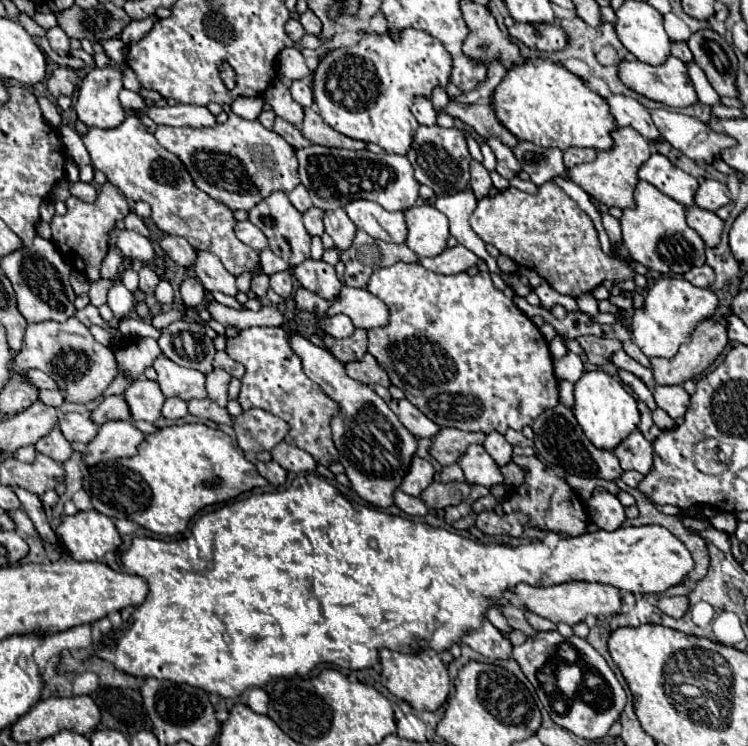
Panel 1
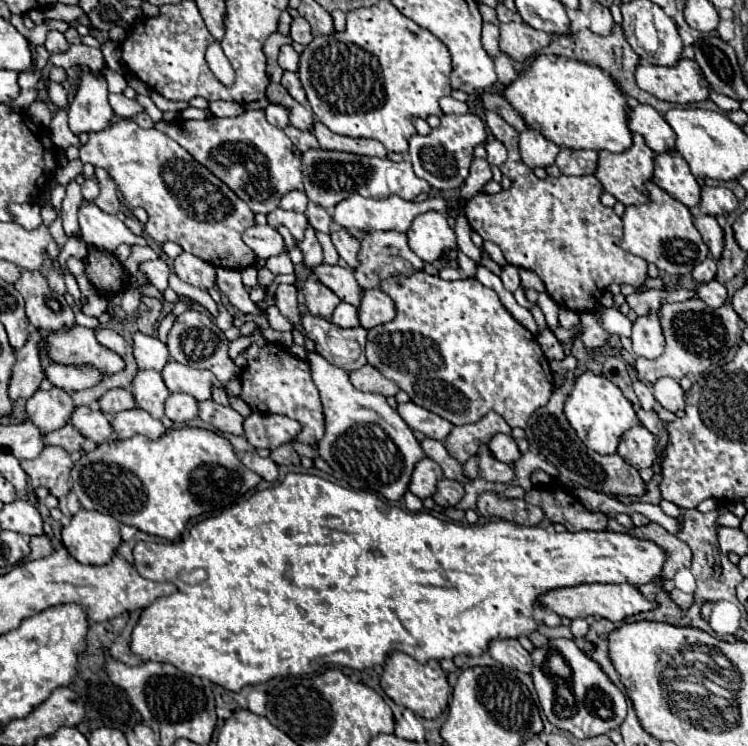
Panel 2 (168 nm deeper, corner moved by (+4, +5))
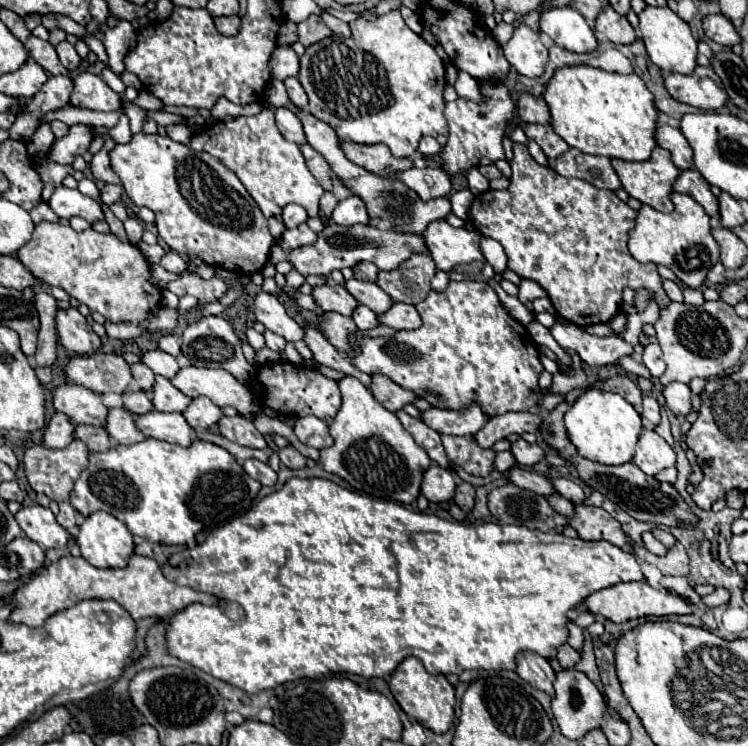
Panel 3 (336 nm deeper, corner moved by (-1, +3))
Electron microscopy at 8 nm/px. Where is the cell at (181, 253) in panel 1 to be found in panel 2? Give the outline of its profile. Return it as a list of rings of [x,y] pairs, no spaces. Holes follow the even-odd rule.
[[[181,252],[173,260],[173,270],[187,284],[199,288],[211,288],[215,284],[215,266],[189,252]]]

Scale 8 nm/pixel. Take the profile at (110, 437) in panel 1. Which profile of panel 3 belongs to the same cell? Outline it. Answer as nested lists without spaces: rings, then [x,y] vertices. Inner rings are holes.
[[[154,410],[152,414],[138,416],[136,422],[144,430],[144,434],[164,442],[172,442],[172,444],[188,448],[196,440],[194,428],[186,422],[184,414],[164,414]]]

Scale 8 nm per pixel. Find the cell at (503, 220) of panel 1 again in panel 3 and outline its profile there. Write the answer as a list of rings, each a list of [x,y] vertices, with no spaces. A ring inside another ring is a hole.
[[[514,142],[514,160],[512,160],[512,178],[506,190],[486,190],[478,194],[470,206],[468,218],[472,226],[482,234],[498,240],[508,256],[508,268],[520,278],[538,282],[548,298],[552,300],[556,314],[576,326],[590,326],[600,322],[610,322],[622,304],[622,290],[648,288],[652,300],[658,302],[660,310],[670,304],[662,288],[662,278],[656,270],[656,264],[640,264],[628,252],[628,232],[634,228],[638,212],[632,210],[610,190],[596,190],[580,178],[564,178],[552,168],[538,164],[524,144]]]

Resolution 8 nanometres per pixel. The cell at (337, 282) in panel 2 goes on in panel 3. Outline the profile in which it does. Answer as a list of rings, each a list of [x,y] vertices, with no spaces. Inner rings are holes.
[[[356,278],[346,280],[346,290],[356,296],[356,300],[372,310],[376,310],[376,314],[384,314],[392,308],[394,300],[390,294],[386,294],[378,284],[374,282],[356,282]]]

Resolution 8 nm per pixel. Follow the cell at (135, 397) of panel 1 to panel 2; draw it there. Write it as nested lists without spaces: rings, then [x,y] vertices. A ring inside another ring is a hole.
[[[139,370],[139,374],[133,380],[133,398],[135,404],[149,412],[153,418],[163,416],[163,402],[169,396],[169,390],[161,378],[159,372],[155,370]]]

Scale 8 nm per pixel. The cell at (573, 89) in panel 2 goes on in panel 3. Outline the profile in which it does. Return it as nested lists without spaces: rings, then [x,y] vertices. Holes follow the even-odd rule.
[[[566,66],[556,70],[542,98],[550,108],[556,134],[584,154],[644,162],[656,146],[656,100],[636,74],[616,74],[592,66]]]

